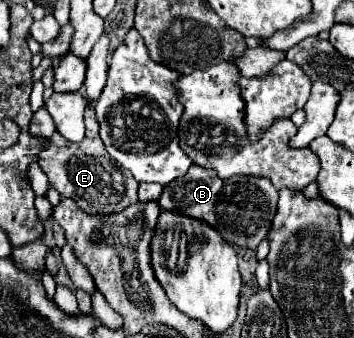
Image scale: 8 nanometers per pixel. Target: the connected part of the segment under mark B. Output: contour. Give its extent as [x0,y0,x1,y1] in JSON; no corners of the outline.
[159,165,279,249]

